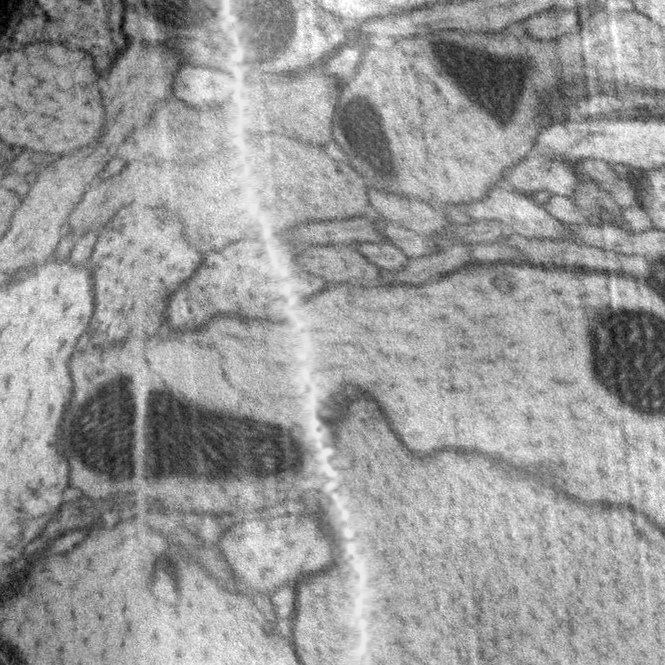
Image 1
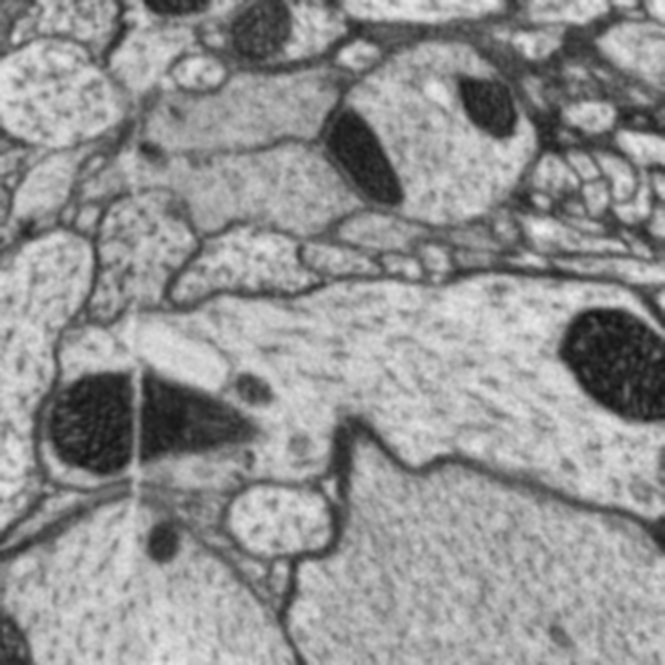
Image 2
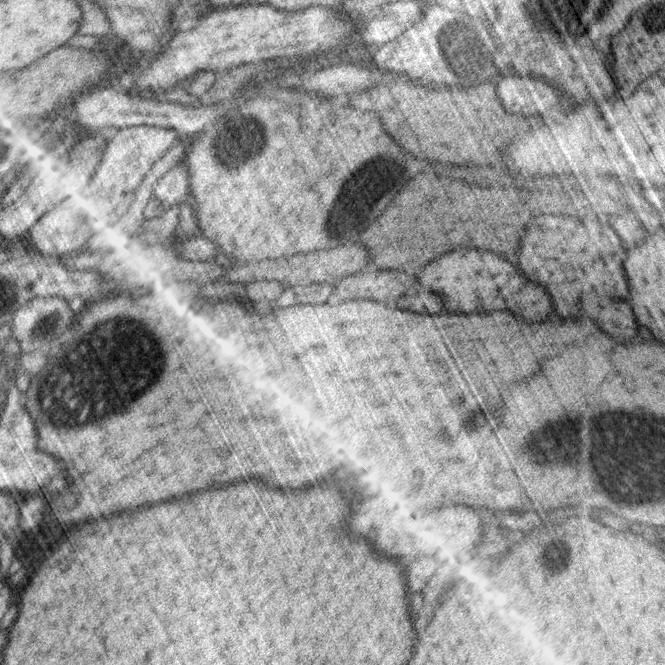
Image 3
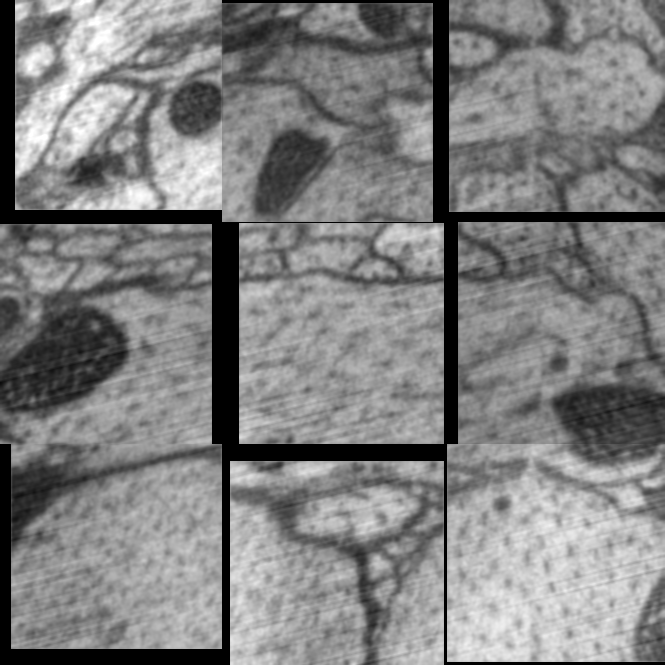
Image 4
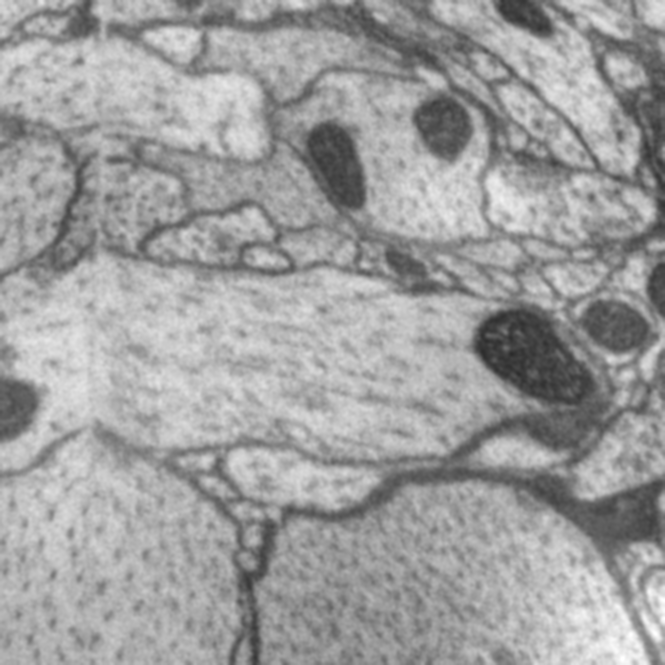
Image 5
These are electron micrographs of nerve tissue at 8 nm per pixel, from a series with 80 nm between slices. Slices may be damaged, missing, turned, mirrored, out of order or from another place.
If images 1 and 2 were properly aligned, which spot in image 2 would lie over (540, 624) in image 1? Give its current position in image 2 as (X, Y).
(542, 632)

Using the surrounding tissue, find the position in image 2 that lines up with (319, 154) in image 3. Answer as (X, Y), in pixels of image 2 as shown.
(407, 126)

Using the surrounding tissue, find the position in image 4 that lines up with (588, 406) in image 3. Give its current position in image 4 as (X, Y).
(544, 373)

